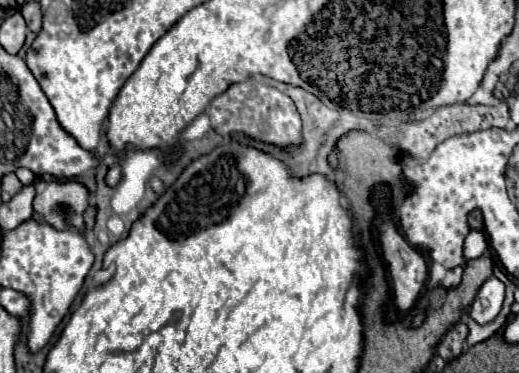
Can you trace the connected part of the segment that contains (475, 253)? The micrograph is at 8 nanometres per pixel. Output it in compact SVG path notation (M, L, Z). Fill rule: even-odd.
M472 229L468 235L466 235L466 245L464 245L464 259L476 259L480 257L484 251L486 251L488 243L486 243L486 235L478 229Z

